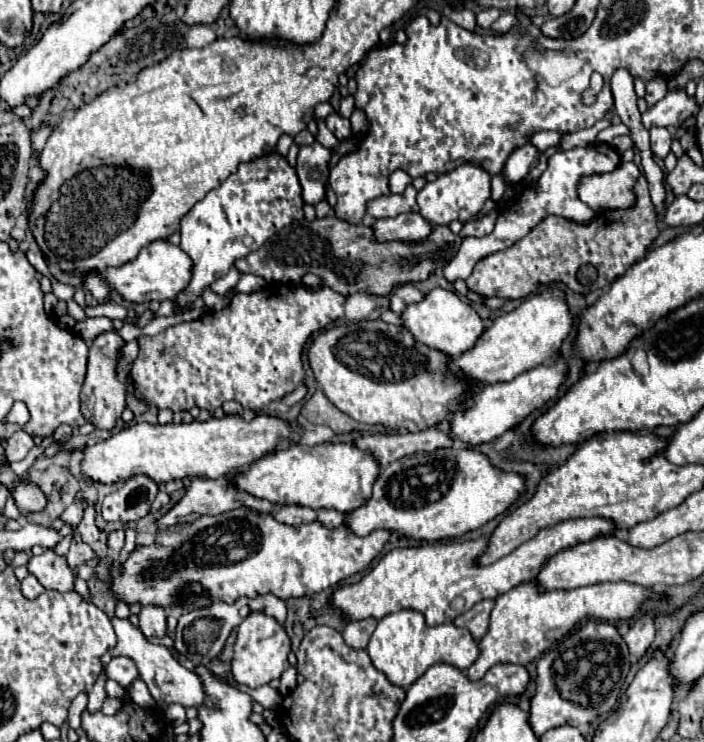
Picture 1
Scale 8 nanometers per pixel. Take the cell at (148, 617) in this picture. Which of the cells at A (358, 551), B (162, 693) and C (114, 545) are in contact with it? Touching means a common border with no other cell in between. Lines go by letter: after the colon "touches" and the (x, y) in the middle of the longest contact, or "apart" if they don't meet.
A: touches (155, 605)
B: touches (143, 633)
C: apart

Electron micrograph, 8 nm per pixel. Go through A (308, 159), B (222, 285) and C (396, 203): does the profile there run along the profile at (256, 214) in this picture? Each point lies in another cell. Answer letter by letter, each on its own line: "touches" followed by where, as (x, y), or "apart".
A: touches (300, 185)
B: touches (220, 277)
C: apart

